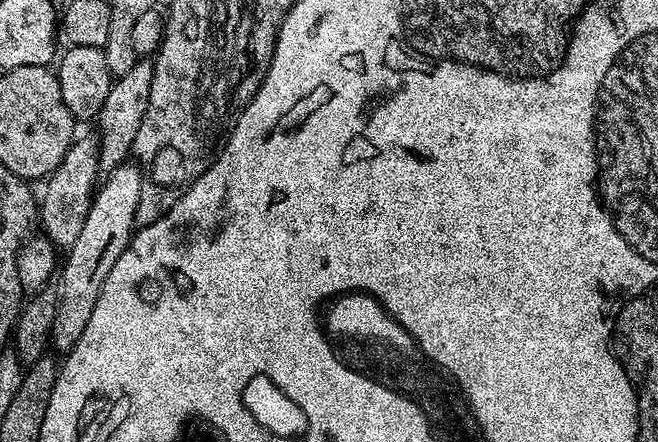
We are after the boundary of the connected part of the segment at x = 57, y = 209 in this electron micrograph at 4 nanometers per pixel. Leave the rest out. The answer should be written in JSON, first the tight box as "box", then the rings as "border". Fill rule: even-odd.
{"box":[38,135,100,250],"border":[[[81,135],[72,141],[70,150],[58,162],[51,176],[47,177],[43,185],[44,197],[38,200],[38,224],[42,227],[43,235],[48,237],[52,247],[56,250],[67,250],[74,246],[78,233],[86,223],[86,214],[92,205],[94,187],[97,185],[98,169],[100,166],[100,145],[97,137]]]}

